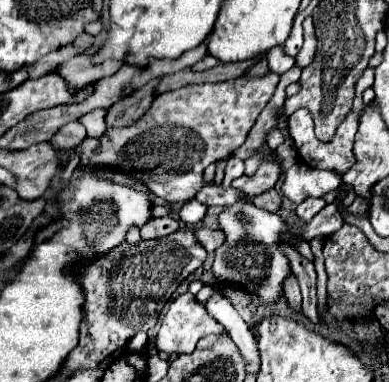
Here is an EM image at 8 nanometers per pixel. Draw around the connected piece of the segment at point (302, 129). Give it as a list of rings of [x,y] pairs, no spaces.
[[[307,109],[295,111],[295,113],[289,117],[289,133],[291,133],[291,139],[293,139],[293,143],[295,143],[295,149],[297,149],[299,157],[301,157],[307,165],[311,165],[311,167],[315,167],[315,169],[329,169],[329,171],[341,171],[341,173],[347,171],[347,169],[355,163],[355,157],[353,157],[351,149],[353,149],[353,137],[355,137],[355,133],[357,133],[359,117],[361,117],[361,113],[351,111],[351,113],[345,117],[345,121],[339,125],[337,135],[335,135],[329,143],[321,143],[319,139],[315,139],[311,113],[309,113]]]

